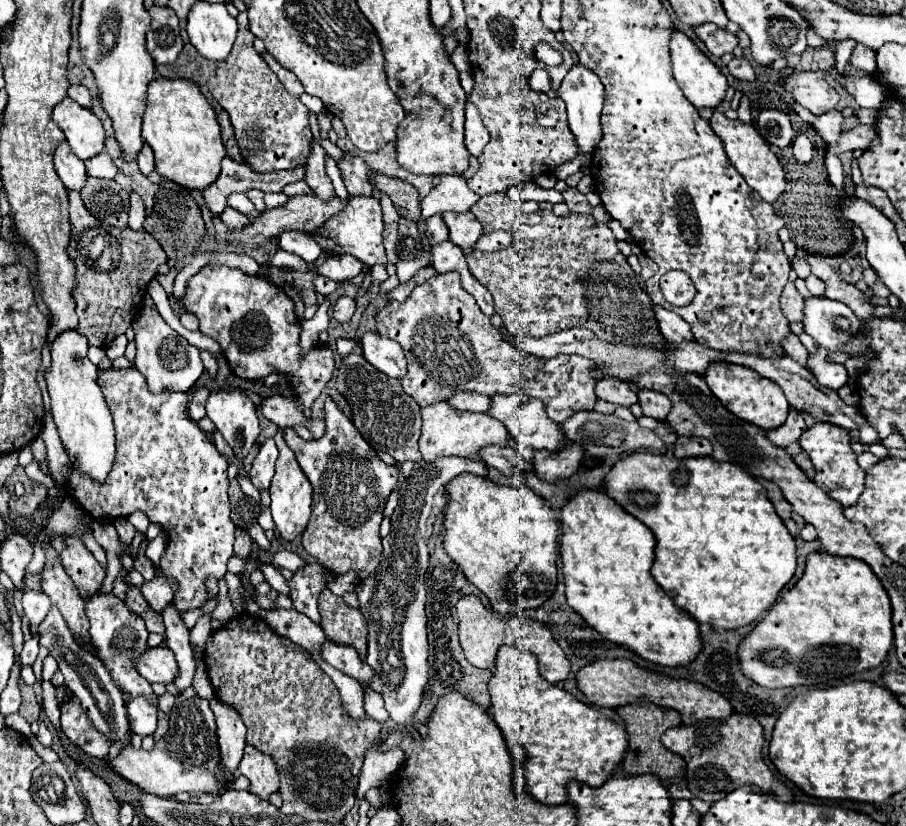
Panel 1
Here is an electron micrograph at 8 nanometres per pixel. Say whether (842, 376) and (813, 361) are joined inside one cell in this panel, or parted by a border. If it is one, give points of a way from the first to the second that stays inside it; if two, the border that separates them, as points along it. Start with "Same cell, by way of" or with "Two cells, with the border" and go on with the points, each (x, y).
Same cell, by way of (836, 380)

